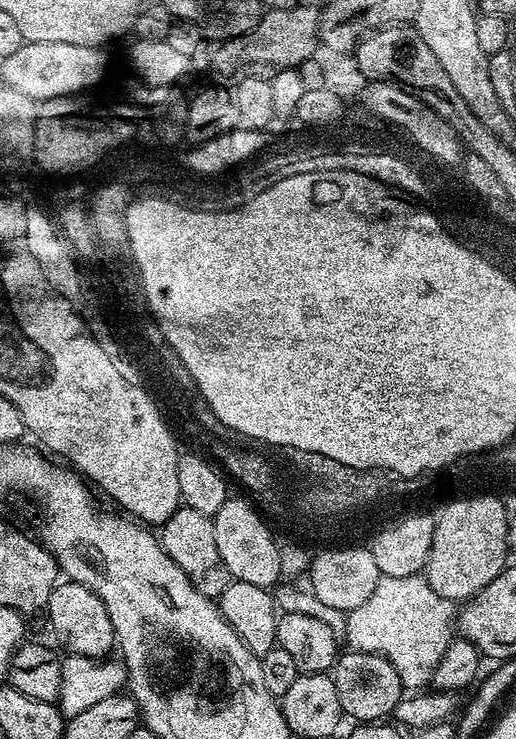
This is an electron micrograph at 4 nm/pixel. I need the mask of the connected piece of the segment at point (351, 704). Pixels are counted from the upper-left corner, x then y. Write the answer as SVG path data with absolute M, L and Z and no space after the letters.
M344 650L336 657L331 678L334 690L338 690L340 711L345 717L353 716L356 722L380 722L391 717L402 699L402 685L398 670L378 652Z

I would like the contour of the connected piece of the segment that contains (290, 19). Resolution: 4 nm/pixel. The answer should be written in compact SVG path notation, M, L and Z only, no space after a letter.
M302 2L297 8L274 8L265 11L257 20L255 28L244 32L241 36L233 36L219 45L220 49L212 56L212 76L217 85L232 86L242 78L262 78L271 80L274 74L282 70L299 68L302 62L313 59L317 55L316 44L321 43L320 21L321 13L315 8L308 8Z

